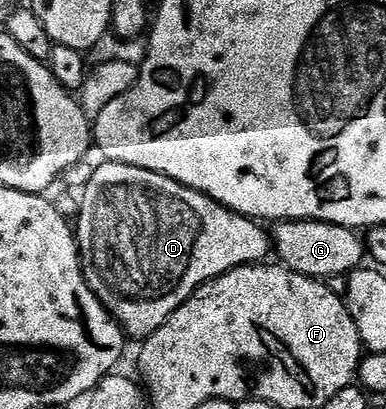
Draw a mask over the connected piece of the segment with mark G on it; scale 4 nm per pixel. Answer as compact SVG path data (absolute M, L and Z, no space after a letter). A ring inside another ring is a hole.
M285 219L271 228L270 243L279 262L289 271L296 271L311 279L333 281L341 275L347 277L366 259L366 243L355 230L333 223L313 219ZM364 259L364 260L363 260Z

